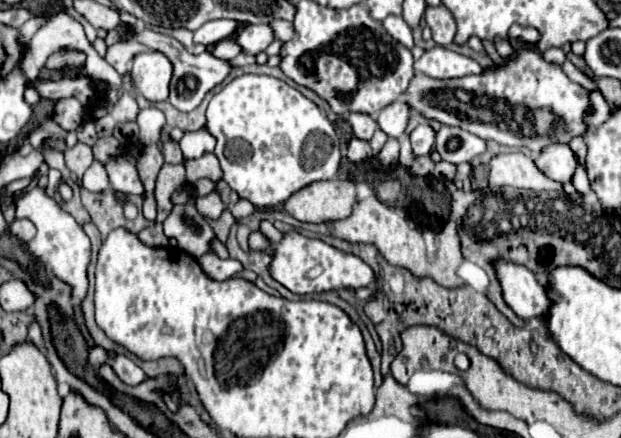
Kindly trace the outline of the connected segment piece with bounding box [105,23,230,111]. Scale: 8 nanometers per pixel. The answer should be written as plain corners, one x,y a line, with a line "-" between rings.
121,23
118,25
118,29
107,33
105,38
107,47
121,40
127,33
131,34
138,42
152,47
152,49
156,49
156,51
160,51
160,53
164,53
164,55
172,61
174,73
172,73
172,81
170,81
170,97
168,97
168,101
170,101
178,111
192,111
192,109
196,109
196,107
202,103
204,95
206,95
214,85
222,83
224,77
226,77
228,71
230,71
228,61
220,61
220,59
212,57
208,51
204,51
202,55
190,55
176,39
172,39
172,37
168,37
168,35
162,35
162,33
156,33
156,31
150,31
150,29
138,31
136,26
126,25
125,23

